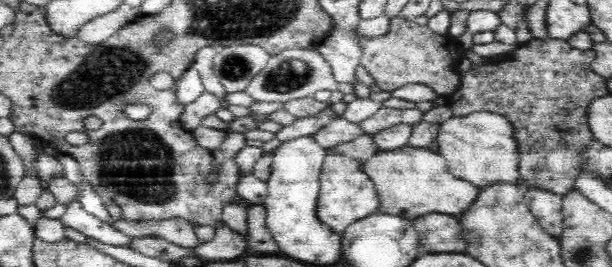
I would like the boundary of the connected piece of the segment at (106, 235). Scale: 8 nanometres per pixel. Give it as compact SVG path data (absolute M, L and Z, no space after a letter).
M79 201L72 202L67 207L64 215L60 218L65 227L71 227L79 230L90 236L96 238L105 244L116 246L132 246L136 241L135 238L117 230L111 223L101 220L98 216L87 212Z

